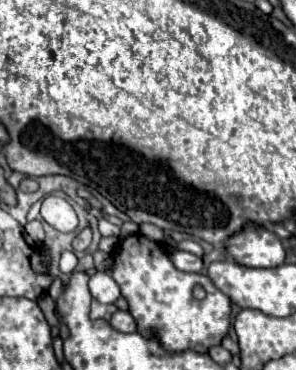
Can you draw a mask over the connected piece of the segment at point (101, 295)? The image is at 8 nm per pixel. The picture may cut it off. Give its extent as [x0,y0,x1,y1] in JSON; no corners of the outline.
[90,271,120,303]

